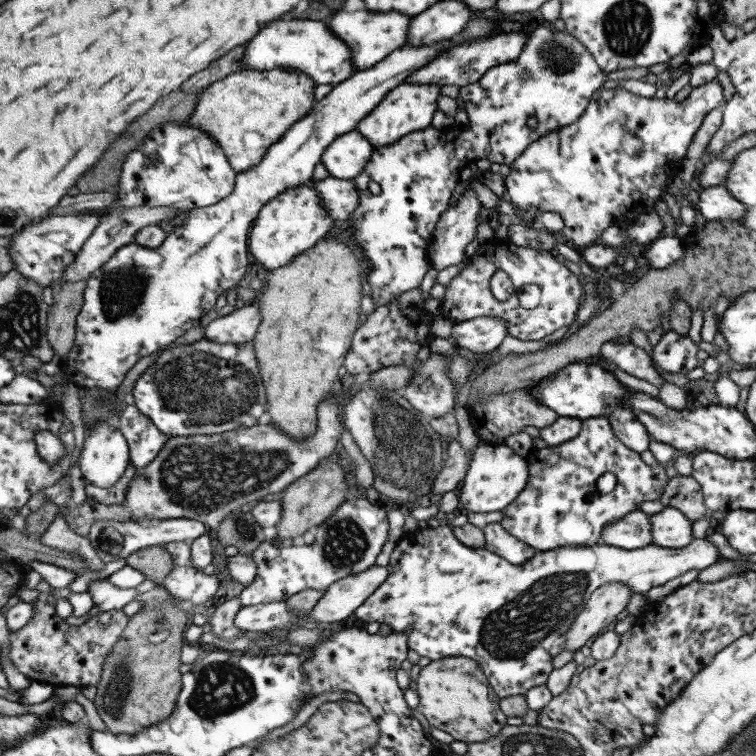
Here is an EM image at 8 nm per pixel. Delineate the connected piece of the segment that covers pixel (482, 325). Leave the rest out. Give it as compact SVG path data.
M482 316L455 322L450 338L456 340L458 346L482 355L496 350L508 333L501 318Z

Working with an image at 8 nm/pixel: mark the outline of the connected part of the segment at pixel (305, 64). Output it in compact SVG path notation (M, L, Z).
M308 19L274 20L262 28L247 44L240 70L274 70L274 68L288 68L304 72L308 78L314 80L315 85L338 85L355 73L353 51L348 44L344 44L328 26L326 22Z

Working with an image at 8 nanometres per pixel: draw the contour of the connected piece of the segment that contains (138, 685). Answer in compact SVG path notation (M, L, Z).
M155 598L144 600L144 609L129 618L120 640L105 660L93 700L110 732L138 734L170 716L181 691L181 676L185 669L181 648L186 642L184 632L190 625L184 609L166 601L160 604Z

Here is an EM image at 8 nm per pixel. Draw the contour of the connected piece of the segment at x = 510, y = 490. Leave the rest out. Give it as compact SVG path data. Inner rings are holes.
M480 440L470 461L462 488L457 493L462 508L473 513L498 512L506 509L520 496L528 484L528 465L525 457L514 454L505 444Z

